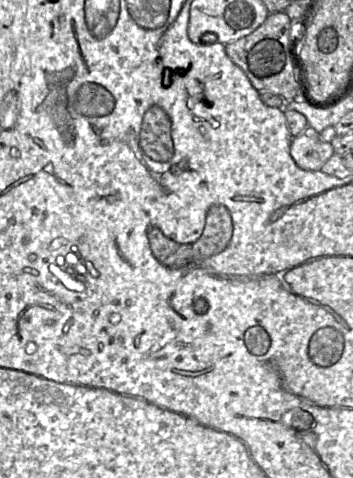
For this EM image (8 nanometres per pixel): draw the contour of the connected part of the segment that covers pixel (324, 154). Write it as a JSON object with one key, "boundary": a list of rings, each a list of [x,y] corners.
{"boundary":[[[309,125],[291,140],[290,155],[303,170],[321,170],[334,153],[331,142],[322,141],[320,133]]]}

